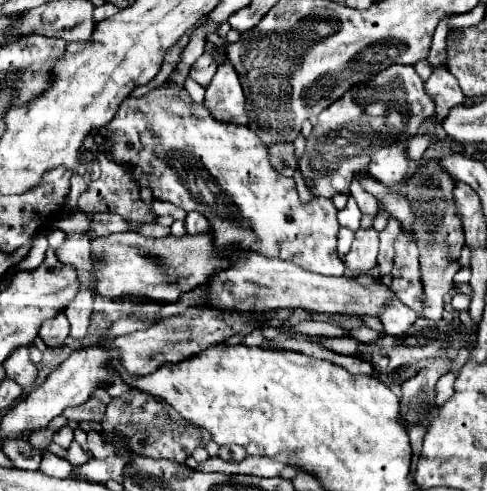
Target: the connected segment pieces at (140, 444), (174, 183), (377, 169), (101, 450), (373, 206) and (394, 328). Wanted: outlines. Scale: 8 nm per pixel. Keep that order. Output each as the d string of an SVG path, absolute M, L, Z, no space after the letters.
M139 389L127 391L125 395L121 395L119 399L115 397L109 405L107 405L107 413L105 413L105 421L103 421L103 431L111 433L123 433L131 445L131 449L139 455L147 455L147 457L155 457L155 459L171 459L171 461L179 461L186 463L188 456L192 455L195 447L205 447L207 441L211 439L209 433L205 433L205 429L197 427L197 425L177 425L169 415L161 415L151 419L151 397L147 393L139 393Z
M171 77L161 87L155 87L145 97L129 97L119 107L117 117L105 127L105 135L111 139L111 159L117 165L133 167L131 175L137 187L149 187L153 199L167 201L185 211L199 211L211 223L211 233L219 247L241 245L247 251L261 253L263 257L275 257L291 261L307 271L321 275L343 275L345 265L337 255L337 209L331 199L317 197L307 205L301 205L293 179L283 177L269 165L269 155L263 141L247 125L227 123L215 119L203 103L193 103L187 91L173 85Z
M401 141L381 147L377 153L373 153L369 163L369 173L387 187L395 187L401 181L405 181L407 169L409 169L407 147Z
M89 431L89 451L97 459L109 457L109 453L115 453L115 449L109 443L105 443L97 431Z
M353 179L353 183L351 183L351 195L357 201L363 215L377 215L381 211L381 203L377 201L377 197L373 197L369 191L365 191L357 179Z
M391 299L391 301L387 301L385 309L377 317L383 323L385 333L389 333L389 335L403 335L403 333L409 331L409 327L417 319L417 313L413 309L409 309L407 305L403 305L401 301Z

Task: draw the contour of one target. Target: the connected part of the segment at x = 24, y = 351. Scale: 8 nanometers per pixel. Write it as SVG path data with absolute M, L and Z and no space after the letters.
M29 347L17 349L17 353L13 353L9 361L5 361L5 371L7 371L7 377L19 383L21 387L33 385L37 379L38 370L29 359Z

